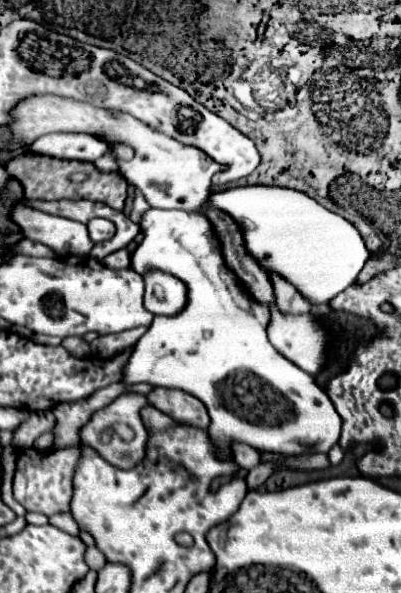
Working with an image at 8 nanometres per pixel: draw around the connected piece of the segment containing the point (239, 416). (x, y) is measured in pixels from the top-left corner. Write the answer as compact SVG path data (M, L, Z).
M150 209L146 211L146 215L142 217L142 233L144 233L144 241L136 247L136 251L132 253L132 269L140 275L146 275L148 271L156 269L156 271L164 271L168 275L174 275L176 279L180 279L182 283L186 283L186 291L188 291L188 301L186 307L172 317L154 317L152 325L148 327L148 331L140 337L140 341L134 347L134 353L130 355L130 361L124 367L124 383L150 383L154 387L172 387L172 389L182 389L188 391L190 395L198 397L210 415L210 425L208 425L208 435L210 441L214 445L214 451L218 451L218 447L230 447L232 443L246 443L258 451L268 451L268 453L278 453L278 455L296 455L296 453L306 453L306 451L320 451L320 453L328 453L330 447L334 443L338 443L340 439L340 427L342 427L342 419L336 413L330 397L316 385L314 377L308 375L306 371L302 371L300 367L296 367L294 363L290 363L286 357L282 357L270 343L266 337L266 323L270 319L270 313L264 305L248 299L246 295L236 297L234 291L230 289L230 285L226 283L226 267L222 261L222 253L218 249L218 239L212 231L212 225L206 223L206 219L200 213L186 213L186 211L164 211L164 209Z

